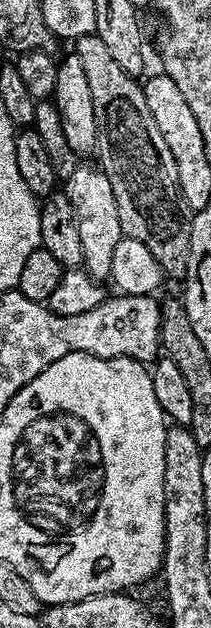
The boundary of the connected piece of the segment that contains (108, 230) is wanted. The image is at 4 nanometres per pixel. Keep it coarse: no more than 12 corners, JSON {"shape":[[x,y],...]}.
{"shape":[[79,163],[63,183],[81,265],[104,282],[123,236],[111,183]]}

